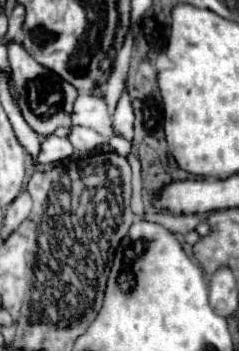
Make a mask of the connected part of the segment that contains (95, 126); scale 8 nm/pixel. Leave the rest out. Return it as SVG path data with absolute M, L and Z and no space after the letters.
M79 94L71 114L73 124L91 128L101 136L111 136L111 116L103 98L93 94Z

